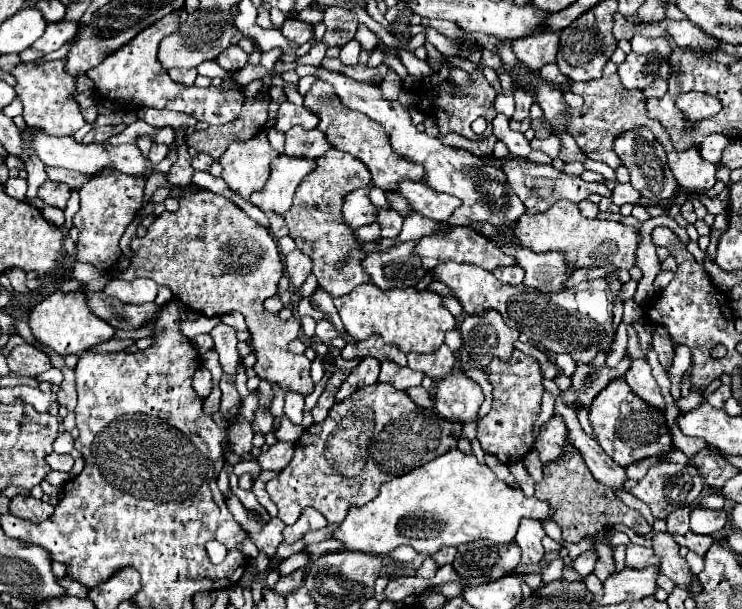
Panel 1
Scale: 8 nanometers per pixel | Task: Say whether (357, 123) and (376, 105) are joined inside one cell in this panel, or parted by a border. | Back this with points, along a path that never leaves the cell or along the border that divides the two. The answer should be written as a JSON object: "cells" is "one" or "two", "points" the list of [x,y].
{"cells":"two","points":[[322,82],[332,86],[332,93],[335,93],[335,96],[348,109],[365,114],[371,120],[381,124],[390,136],[393,150],[403,156]]}

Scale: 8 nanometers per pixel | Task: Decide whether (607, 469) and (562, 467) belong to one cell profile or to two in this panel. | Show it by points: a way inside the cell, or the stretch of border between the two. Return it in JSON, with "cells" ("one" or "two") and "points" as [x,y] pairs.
{"cells":"two","points":[[566,437],[569,437],[573,446],[581,453],[593,478],[603,484],[603,486],[607,486],[608,489],[615,491]]}

